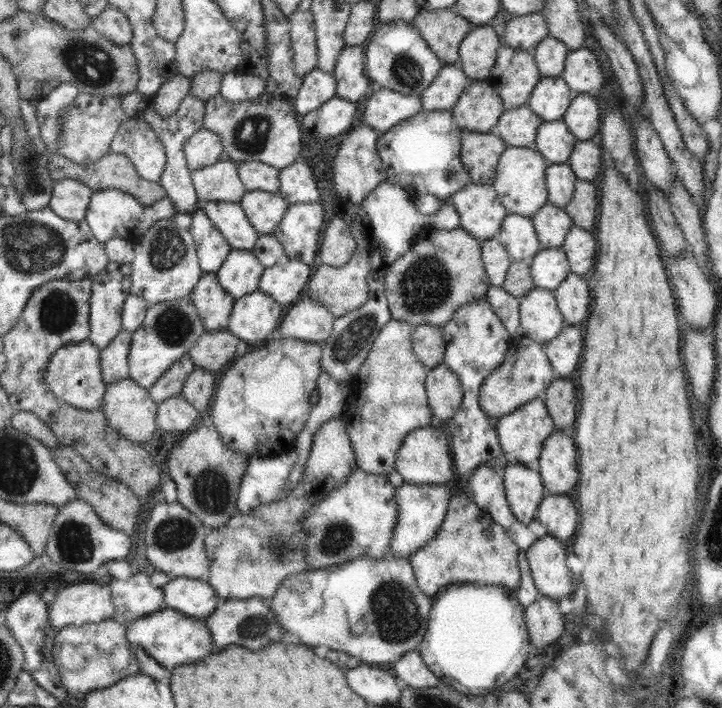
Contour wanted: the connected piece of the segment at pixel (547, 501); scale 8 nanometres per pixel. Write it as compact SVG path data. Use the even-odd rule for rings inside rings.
M546 493L538 505L536 519L546 527L547 534L561 542L567 541L578 528L575 498Z

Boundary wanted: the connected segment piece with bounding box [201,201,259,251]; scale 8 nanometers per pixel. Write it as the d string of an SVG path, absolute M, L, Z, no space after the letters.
M201 203L203 212L226 239L230 248L251 251L259 237L238 203Z

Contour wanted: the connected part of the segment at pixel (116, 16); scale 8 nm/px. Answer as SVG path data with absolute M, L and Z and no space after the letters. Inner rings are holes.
M108 5L98 15L91 19L93 27L104 38L119 44L128 45L133 37L129 18L114 5Z

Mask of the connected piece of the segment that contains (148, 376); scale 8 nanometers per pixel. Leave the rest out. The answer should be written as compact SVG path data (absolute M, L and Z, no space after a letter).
M190 296L150 305L140 328L131 333L129 378L138 386L149 389L176 360L187 354L204 331Z

